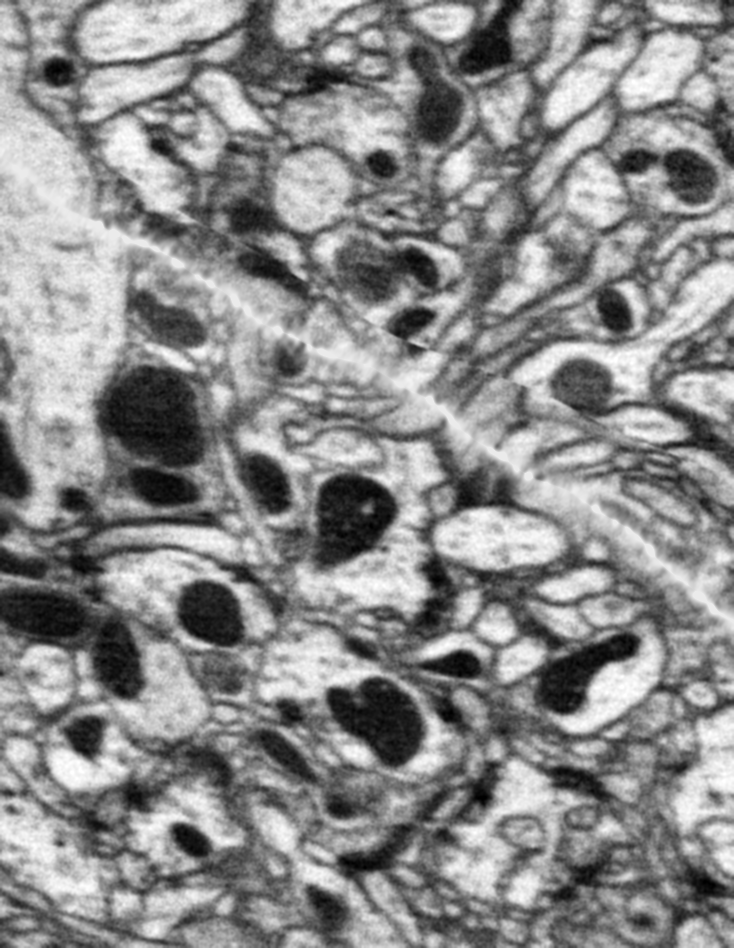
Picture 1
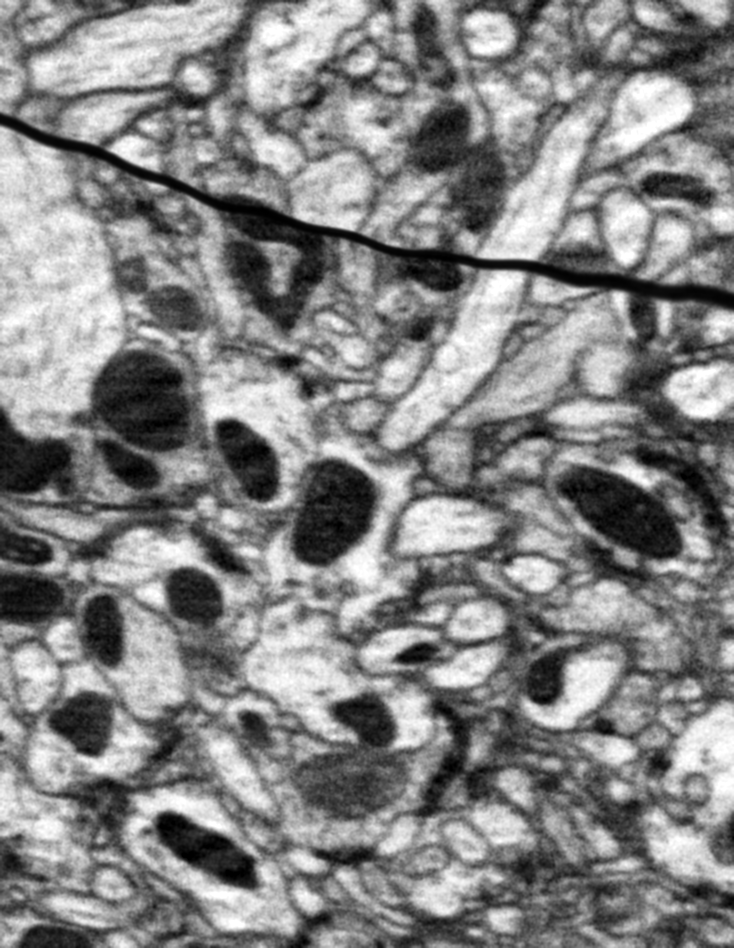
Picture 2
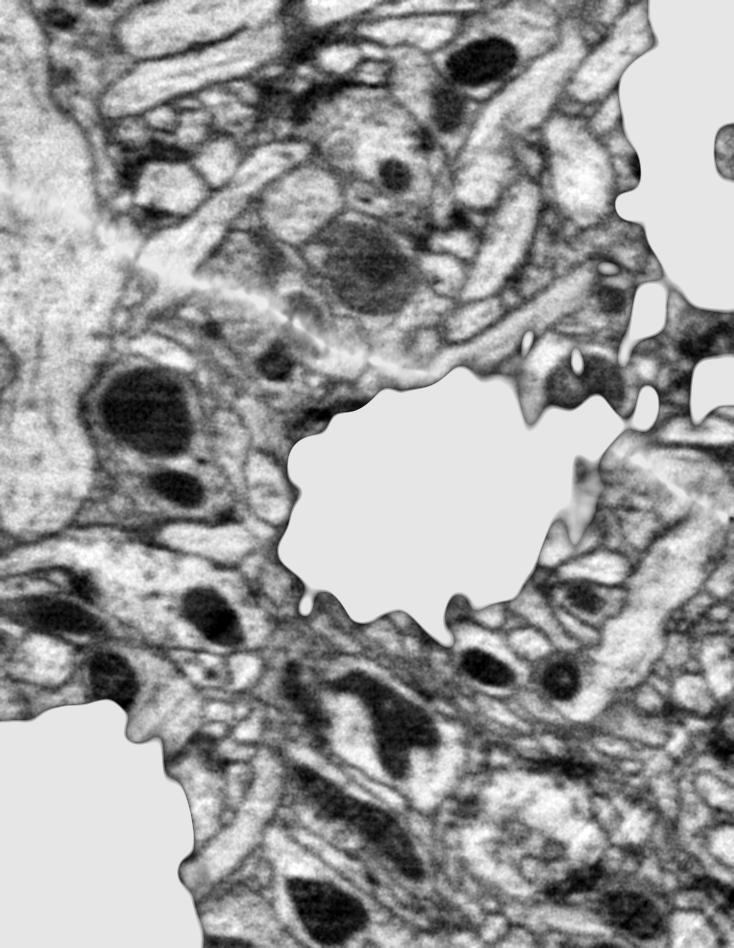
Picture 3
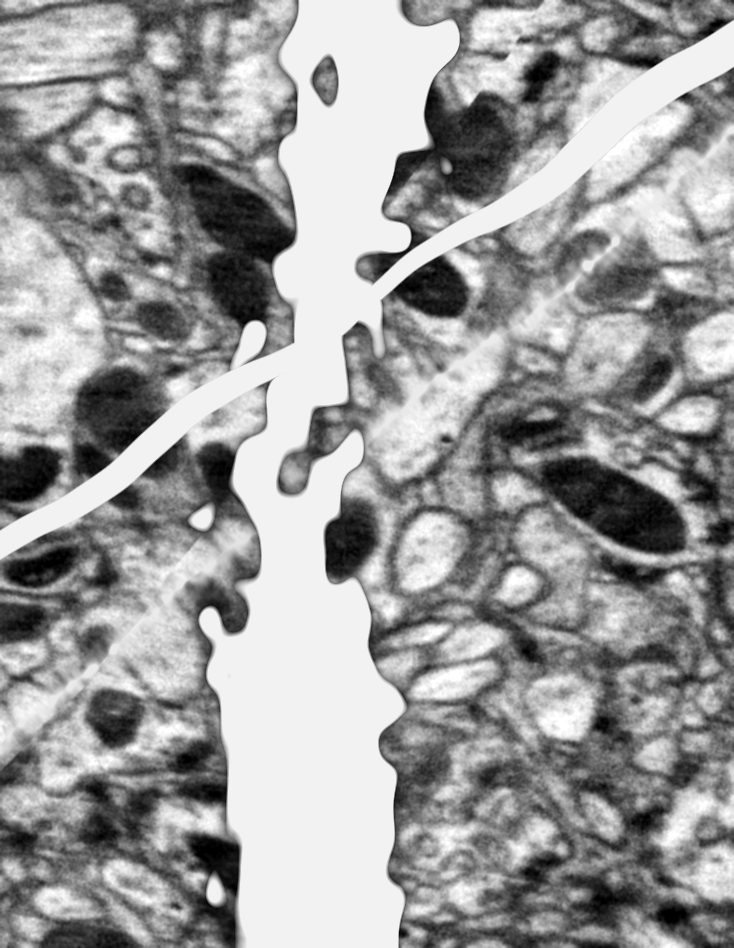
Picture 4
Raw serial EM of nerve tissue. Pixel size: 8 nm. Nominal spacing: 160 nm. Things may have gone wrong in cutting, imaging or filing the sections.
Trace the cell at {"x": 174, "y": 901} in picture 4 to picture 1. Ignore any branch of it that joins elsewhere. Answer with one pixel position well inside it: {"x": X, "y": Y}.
{"x": 126, "y": 903}

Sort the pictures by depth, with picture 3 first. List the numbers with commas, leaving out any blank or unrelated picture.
3, 1, 2, 4

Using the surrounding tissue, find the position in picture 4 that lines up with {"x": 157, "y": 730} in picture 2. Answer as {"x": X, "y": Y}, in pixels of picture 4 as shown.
{"x": 178, "y": 736}

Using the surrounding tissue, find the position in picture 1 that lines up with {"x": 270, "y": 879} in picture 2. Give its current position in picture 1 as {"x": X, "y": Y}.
{"x": 283, "y": 889}

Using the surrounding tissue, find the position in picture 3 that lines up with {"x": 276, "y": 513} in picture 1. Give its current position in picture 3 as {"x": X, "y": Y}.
{"x": 269, "y": 508}

